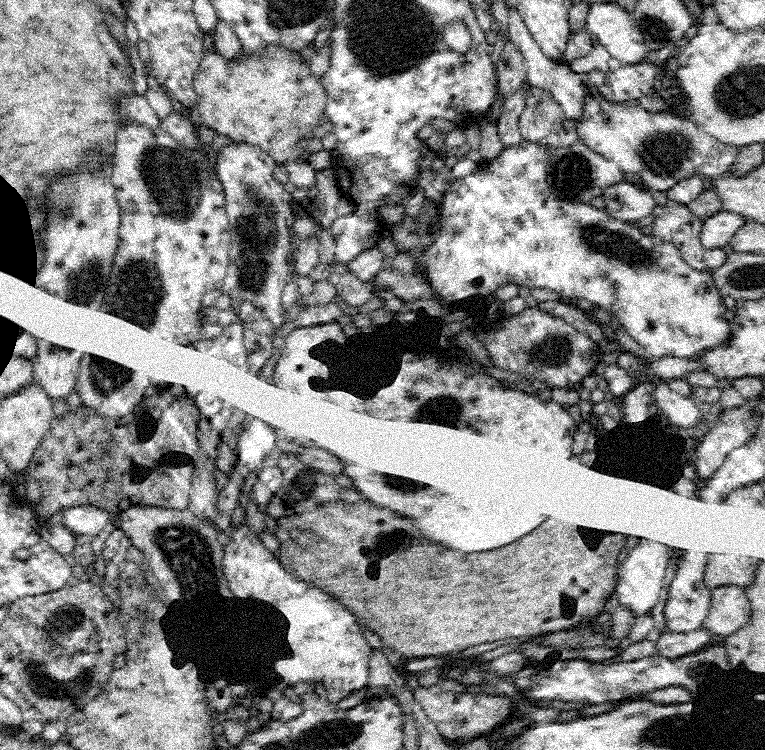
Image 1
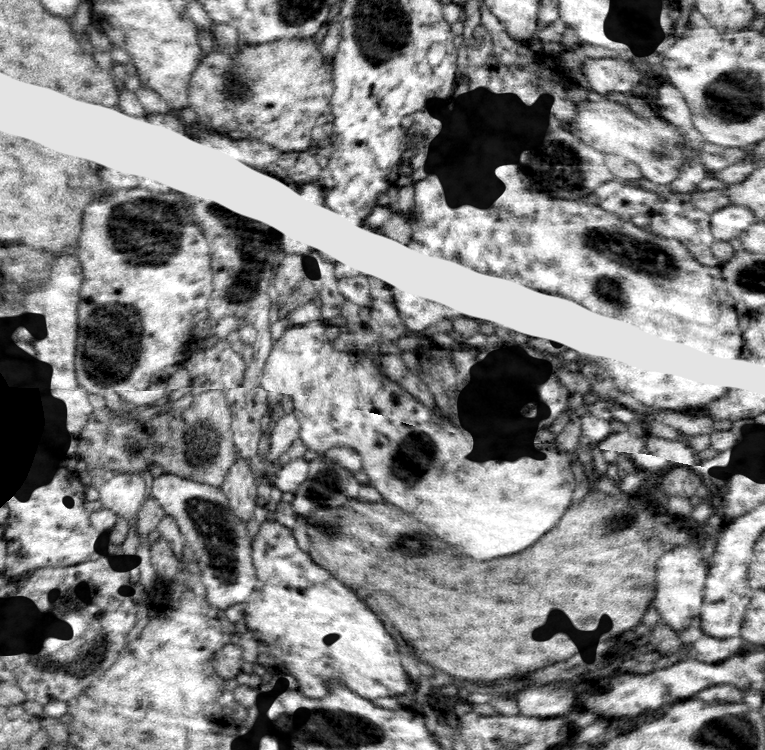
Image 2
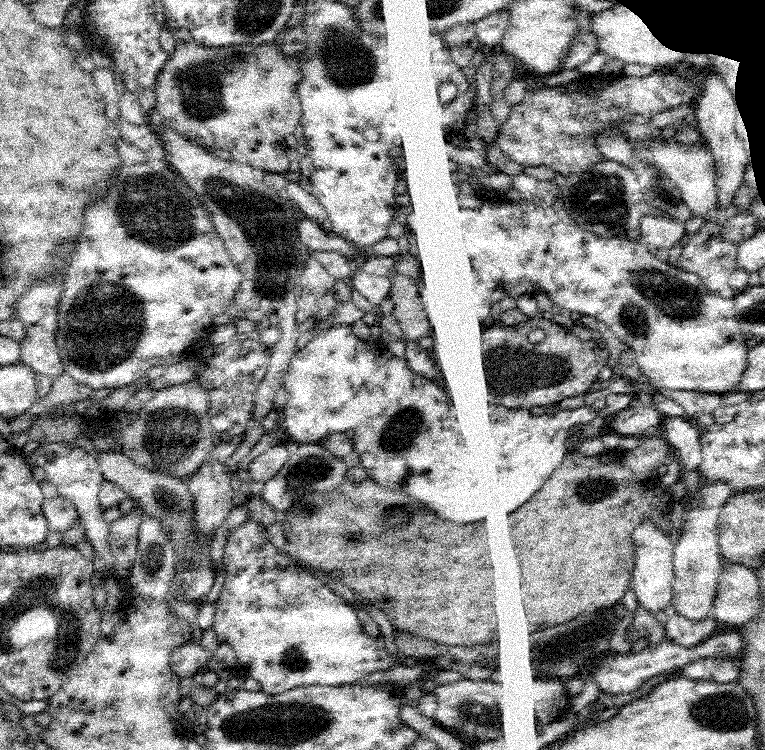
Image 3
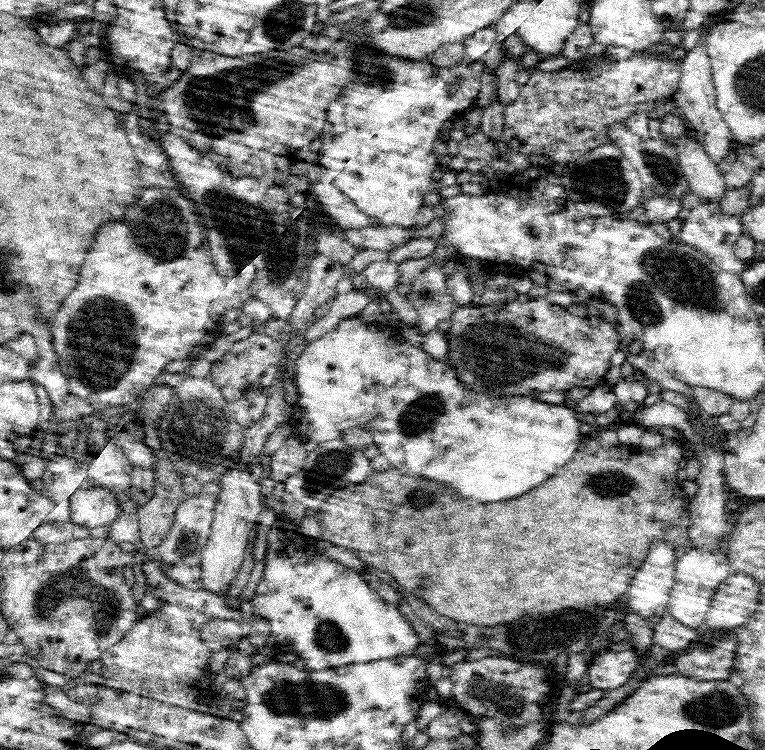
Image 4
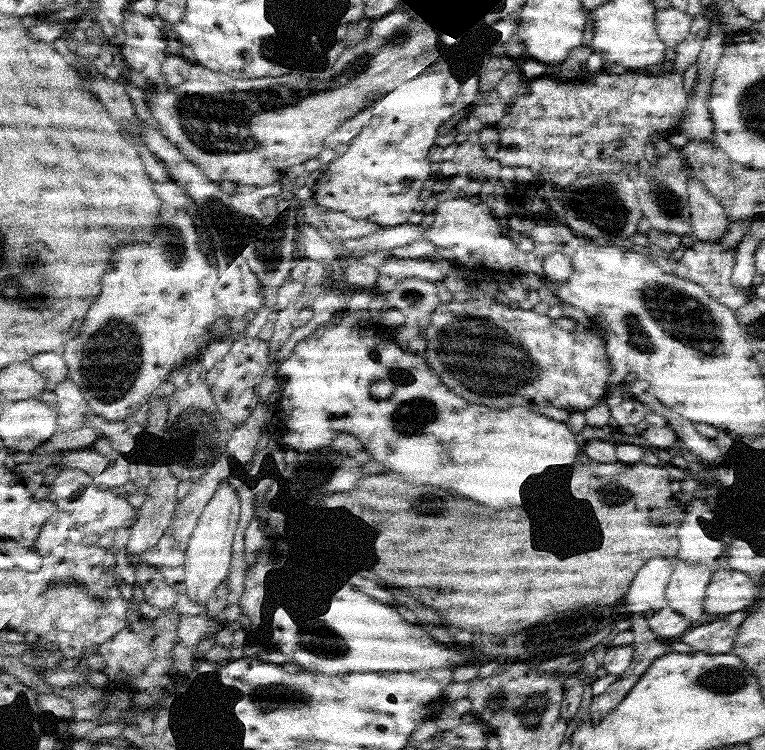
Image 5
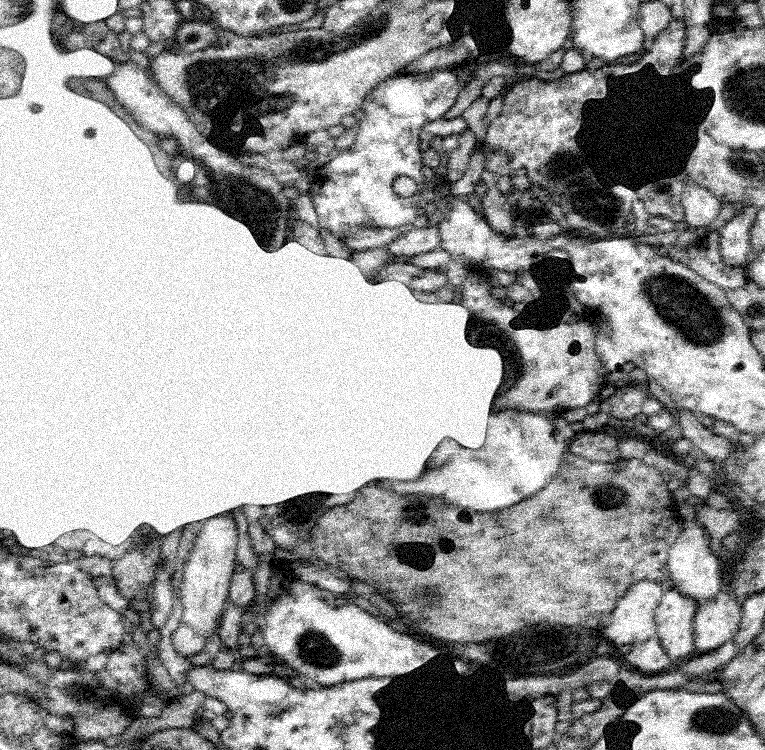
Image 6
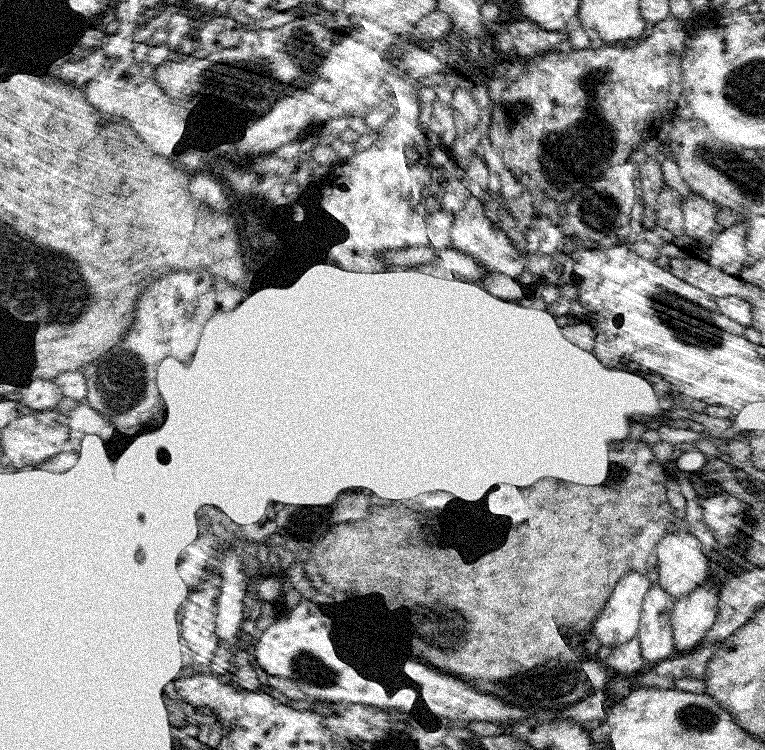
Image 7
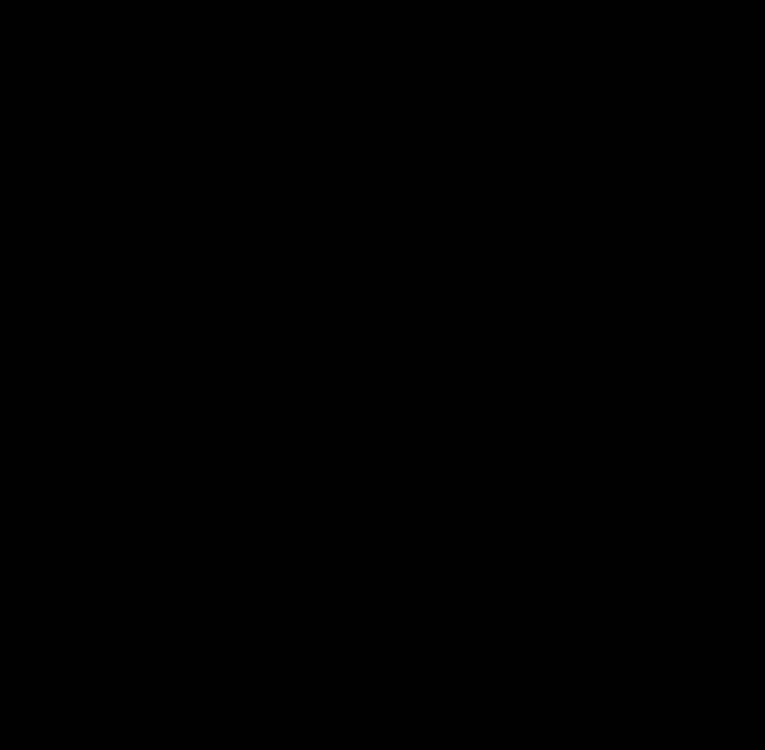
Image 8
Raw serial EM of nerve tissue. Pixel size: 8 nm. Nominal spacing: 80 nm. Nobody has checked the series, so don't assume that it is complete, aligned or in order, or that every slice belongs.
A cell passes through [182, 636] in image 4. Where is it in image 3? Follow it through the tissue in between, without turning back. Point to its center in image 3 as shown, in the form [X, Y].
[119, 706]

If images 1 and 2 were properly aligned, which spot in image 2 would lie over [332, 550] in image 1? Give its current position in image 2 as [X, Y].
[356, 545]

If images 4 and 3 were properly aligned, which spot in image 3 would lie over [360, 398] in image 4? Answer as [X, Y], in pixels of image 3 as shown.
[343, 408]

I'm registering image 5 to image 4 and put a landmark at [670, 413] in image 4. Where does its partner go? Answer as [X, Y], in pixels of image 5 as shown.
[660, 435]

